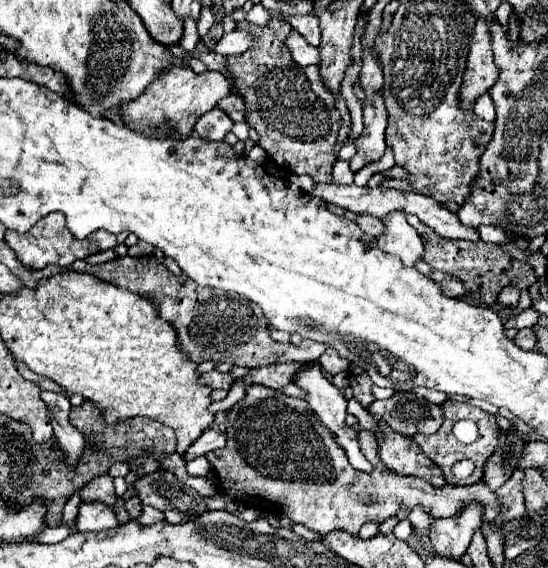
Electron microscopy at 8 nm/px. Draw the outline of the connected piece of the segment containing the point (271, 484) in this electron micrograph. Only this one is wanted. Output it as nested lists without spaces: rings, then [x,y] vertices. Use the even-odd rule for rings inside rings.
[[[247,386],[243,400],[227,410],[225,424],[227,446],[205,456],[221,482],[219,488],[225,488],[229,498],[237,498],[235,502],[255,504],[263,510],[285,514],[317,534],[329,534],[331,530],[357,534],[369,520],[383,522],[399,510],[411,512],[415,506],[427,508],[435,518],[447,518],[459,512],[467,500],[479,500],[479,504],[483,504],[483,522],[493,522],[501,512],[501,504],[487,484],[445,484],[443,488],[435,488],[423,478],[395,474],[381,464],[375,444],[363,448],[367,460],[373,464],[373,472],[357,474],[347,462],[343,448],[335,444],[331,430],[319,422],[309,404],[285,396],[279,390]],[[363,496],[371,496],[375,504],[363,504]]]

